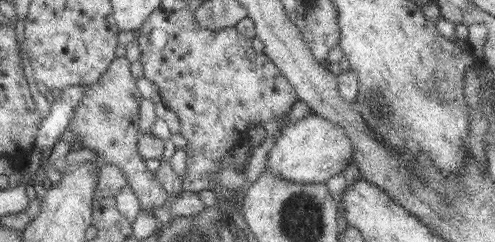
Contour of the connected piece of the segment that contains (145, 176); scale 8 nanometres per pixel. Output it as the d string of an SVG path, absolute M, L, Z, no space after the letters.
M116 57L107 71L84 91L70 123L73 134L81 139L81 145L97 151L102 163L117 165L124 171L126 185L137 194L142 212L153 215L152 209L162 207L168 199L167 190L147 169L145 160L138 152L138 127L140 126L140 103L143 98L131 74L131 62Z

